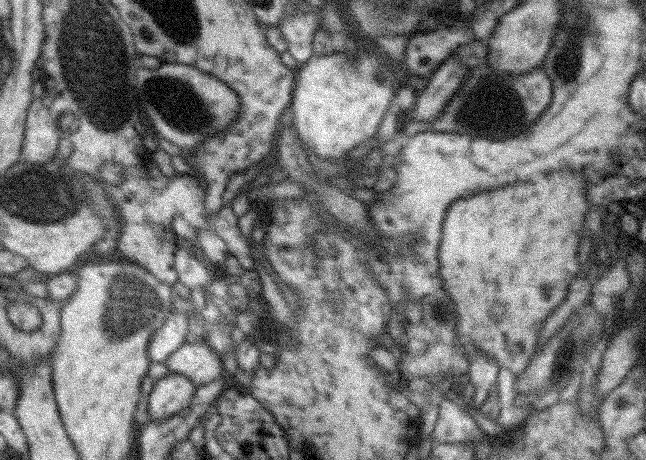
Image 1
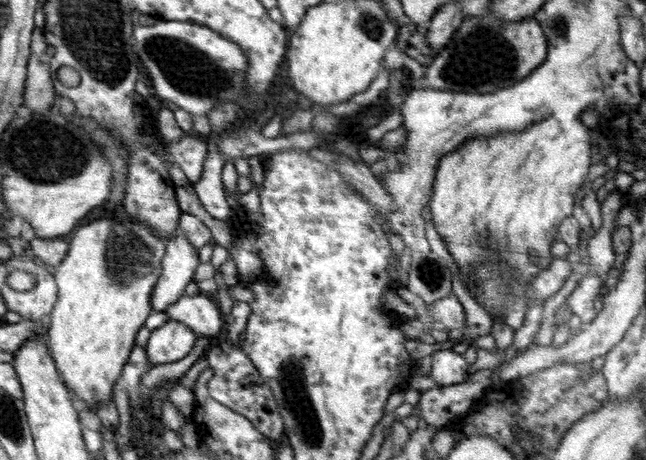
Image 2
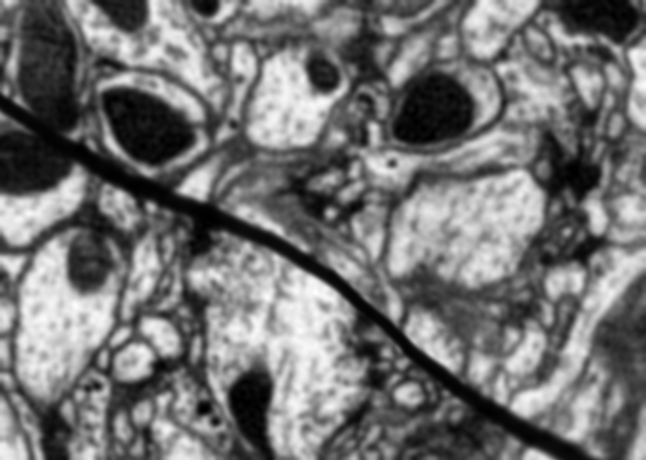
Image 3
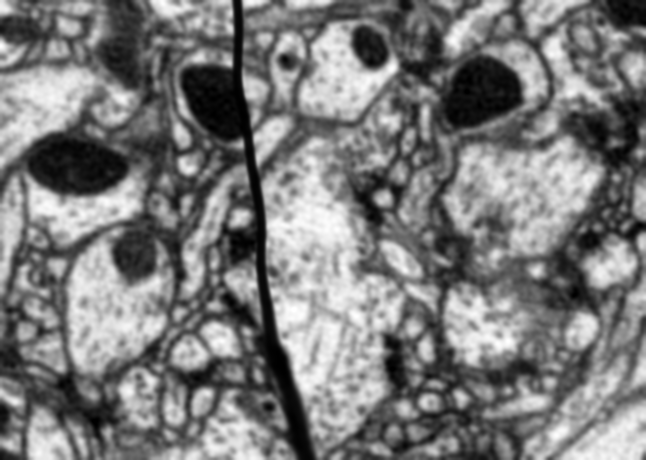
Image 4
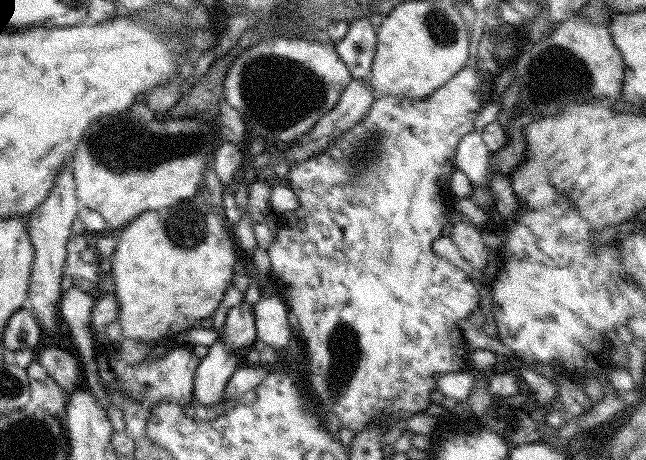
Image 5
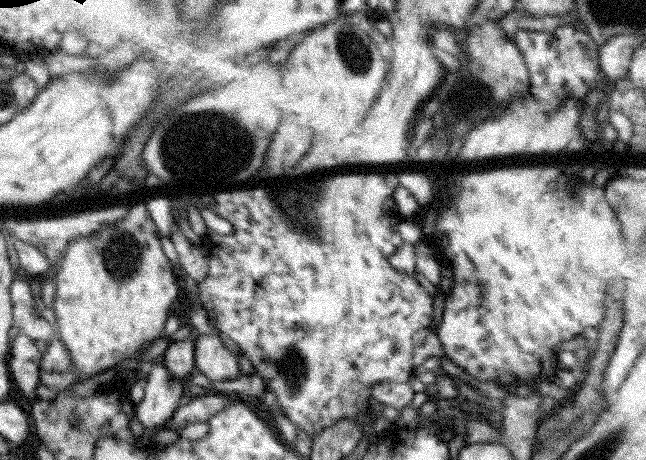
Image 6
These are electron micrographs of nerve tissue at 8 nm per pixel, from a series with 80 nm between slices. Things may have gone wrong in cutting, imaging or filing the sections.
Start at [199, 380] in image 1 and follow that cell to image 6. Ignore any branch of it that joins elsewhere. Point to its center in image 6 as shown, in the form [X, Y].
[217, 364]

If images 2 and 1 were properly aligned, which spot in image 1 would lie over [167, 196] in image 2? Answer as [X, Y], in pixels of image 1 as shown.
[166, 238]

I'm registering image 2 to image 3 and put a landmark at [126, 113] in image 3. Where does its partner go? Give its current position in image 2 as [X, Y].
[176, 61]

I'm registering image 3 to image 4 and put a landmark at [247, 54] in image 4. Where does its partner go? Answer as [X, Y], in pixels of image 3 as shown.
[202, 73]

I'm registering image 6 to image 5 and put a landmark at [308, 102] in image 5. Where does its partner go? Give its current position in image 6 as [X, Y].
[229, 158]

